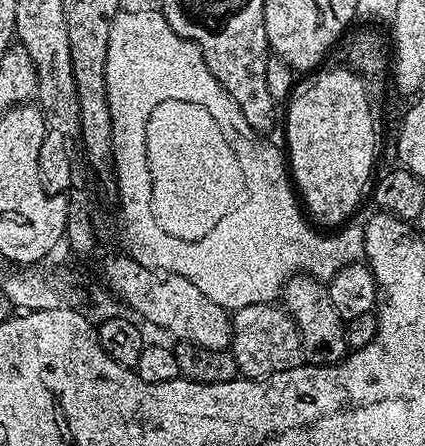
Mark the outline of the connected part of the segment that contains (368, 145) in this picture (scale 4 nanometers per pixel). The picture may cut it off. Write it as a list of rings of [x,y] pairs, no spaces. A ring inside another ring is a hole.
[[[328,67],[320,68],[314,75],[304,76],[307,78],[305,78],[303,82],[300,80],[290,92],[289,100],[285,105],[285,107],[287,107],[287,145],[285,144],[285,153],[289,158],[289,172],[294,188],[297,190],[298,196],[301,198],[306,212],[310,214],[316,222],[319,220],[320,223],[318,222],[318,224],[320,226],[339,224],[339,226],[342,226],[344,223],[347,223],[342,223],[342,221],[347,221],[354,215],[355,208],[357,208],[363,201],[363,192],[365,192],[366,189],[368,192],[369,186],[373,181],[371,172],[375,169],[375,117],[371,114],[371,105],[373,105],[372,98],[367,96],[367,88],[363,85],[362,79],[346,67],[340,67],[340,69],[327,68]]]

